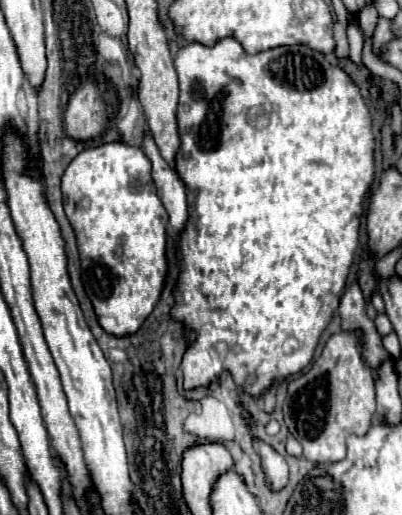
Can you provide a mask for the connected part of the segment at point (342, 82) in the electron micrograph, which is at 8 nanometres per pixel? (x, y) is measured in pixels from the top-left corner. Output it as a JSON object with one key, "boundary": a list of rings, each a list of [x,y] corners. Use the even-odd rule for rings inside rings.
{"boundary":[[[225,37],[217,41],[213,47],[205,47],[201,43],[187,43],[177,51],[175,69],[179,73],[179,91],[181,91],[177,109],[181,145],[175,155],[175,169],[183,179],[185,187],[197,187],[193,199],[189,201],[189,219],[183,231],[179,233],[179,253],[177,253],[179,275],[173,289],[175,303],[171,307],[171,319],[179,321],[185,331],[197,333],[197,337],[189,341],[189,347],[181,361],[183,389],[191,391],[201,385],[211,385],[213,381],[219,381],[221,375],[227,371],[233,377],[235,385],[243,389],[243,393],[249,393],[253,399],[259,399],[273,383],[283,381],[309,365],[323,329],[329,325],[333,311],[339,307],[349,267],[359,245],[363,201],[367,197],[375,173],[369,109],[363,97],[359,95],[359,89],[347,77],[347,73],[341,67],[331,65],[321,53],[305,45],[275,47],[249,55],[233,37]],[[249,115],[267,117],[267,123],[263,127],[257,127]]]}

